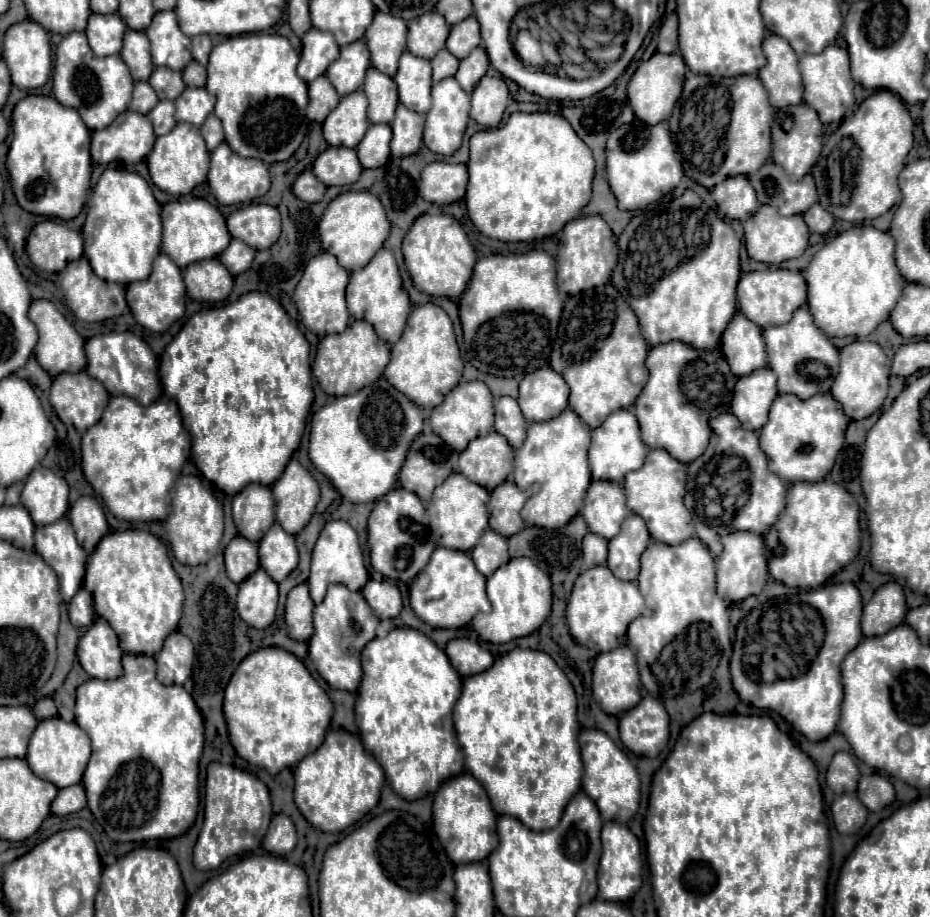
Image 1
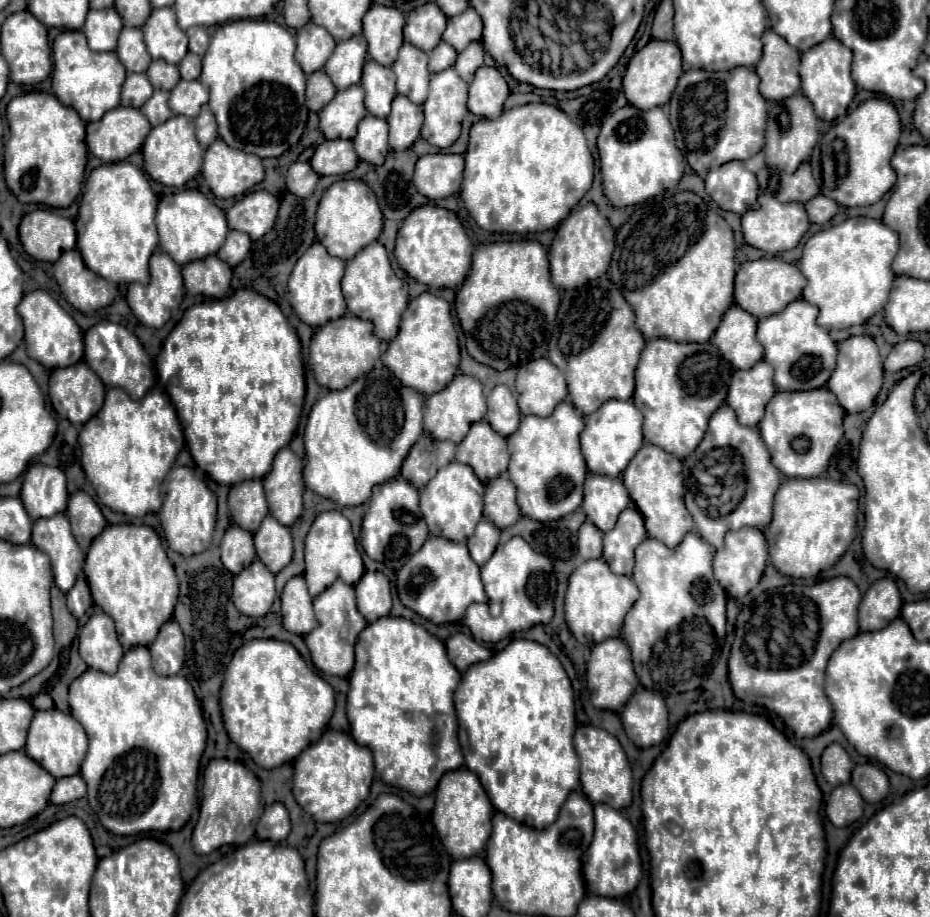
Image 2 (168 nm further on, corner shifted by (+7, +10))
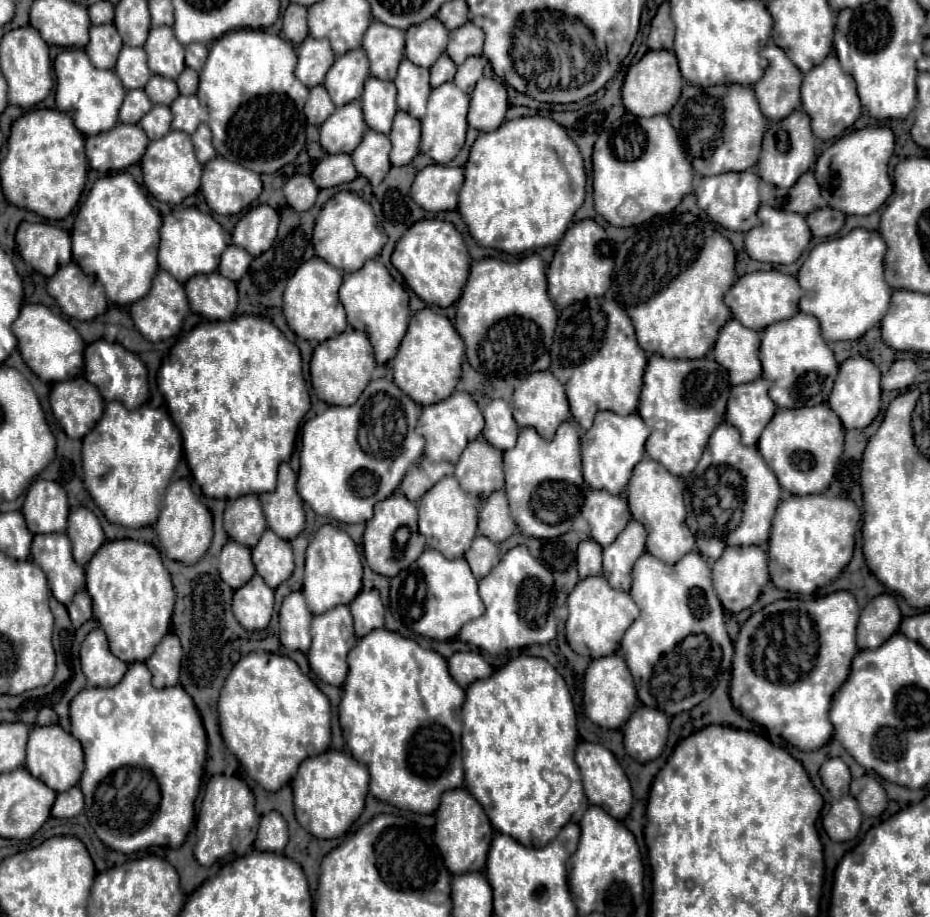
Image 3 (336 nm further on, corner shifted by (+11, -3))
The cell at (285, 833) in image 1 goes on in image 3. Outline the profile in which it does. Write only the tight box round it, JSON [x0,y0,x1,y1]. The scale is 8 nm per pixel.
[255,811,287,853]

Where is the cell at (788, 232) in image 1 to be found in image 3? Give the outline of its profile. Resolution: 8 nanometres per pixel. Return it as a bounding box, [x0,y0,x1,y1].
[745,205,811,265]

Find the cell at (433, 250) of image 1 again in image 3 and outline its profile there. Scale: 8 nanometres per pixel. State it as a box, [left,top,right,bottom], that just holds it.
[393,219,471,307]

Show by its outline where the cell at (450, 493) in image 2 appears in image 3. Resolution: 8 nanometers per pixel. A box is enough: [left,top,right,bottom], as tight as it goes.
[419,475,477,559]

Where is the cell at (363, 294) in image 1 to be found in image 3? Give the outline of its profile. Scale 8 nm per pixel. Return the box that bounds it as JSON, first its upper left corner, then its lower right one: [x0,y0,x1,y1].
[339,259,409,363]

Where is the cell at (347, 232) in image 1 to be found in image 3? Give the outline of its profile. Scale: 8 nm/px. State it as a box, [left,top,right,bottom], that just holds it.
[313,191,387,273]

